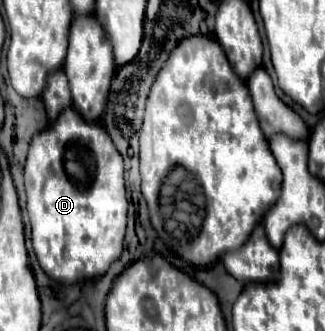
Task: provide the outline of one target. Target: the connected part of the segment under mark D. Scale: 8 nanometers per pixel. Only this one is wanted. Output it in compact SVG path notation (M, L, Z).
M65 107L47 129L33 137L24 165L24 184L27 213L33 229L31 243L43 271L49 277L61 283L101 277L109 265L119 259L127 225L123 157L99 123L87 123L73 107Z

